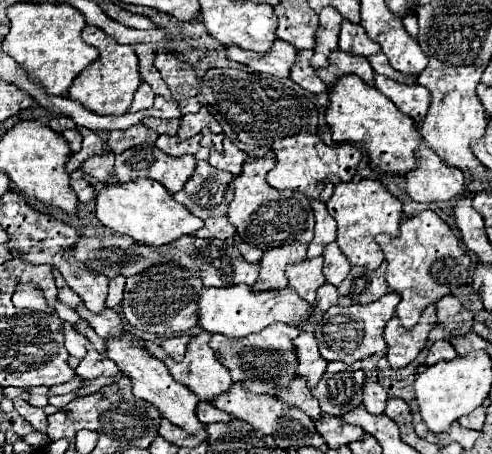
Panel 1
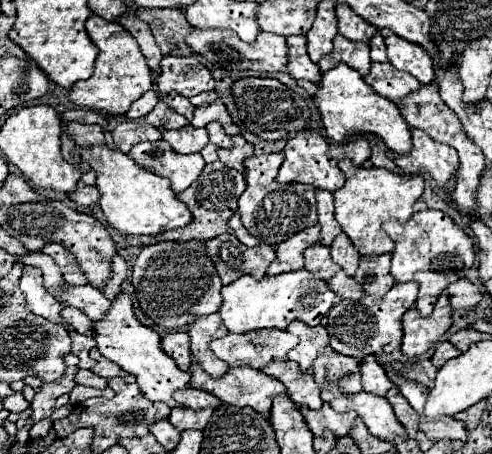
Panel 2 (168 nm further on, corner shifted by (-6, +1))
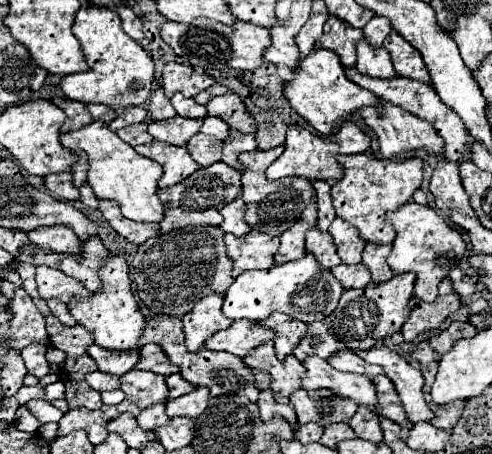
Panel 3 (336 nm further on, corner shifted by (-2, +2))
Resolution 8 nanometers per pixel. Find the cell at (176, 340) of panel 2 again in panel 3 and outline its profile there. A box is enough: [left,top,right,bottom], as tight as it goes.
[135,343,179,375]

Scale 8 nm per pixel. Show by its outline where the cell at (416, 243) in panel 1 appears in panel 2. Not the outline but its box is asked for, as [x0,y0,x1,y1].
[383,210,475,316]

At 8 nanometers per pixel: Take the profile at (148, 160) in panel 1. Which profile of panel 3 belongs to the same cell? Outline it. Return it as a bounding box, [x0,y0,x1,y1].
[135,141,199,187]

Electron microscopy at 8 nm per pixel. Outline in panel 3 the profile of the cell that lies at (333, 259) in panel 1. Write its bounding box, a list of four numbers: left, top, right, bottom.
[329,217,367,265]

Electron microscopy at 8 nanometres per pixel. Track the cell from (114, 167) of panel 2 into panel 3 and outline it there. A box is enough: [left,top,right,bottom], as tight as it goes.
[61,121,163,221]

